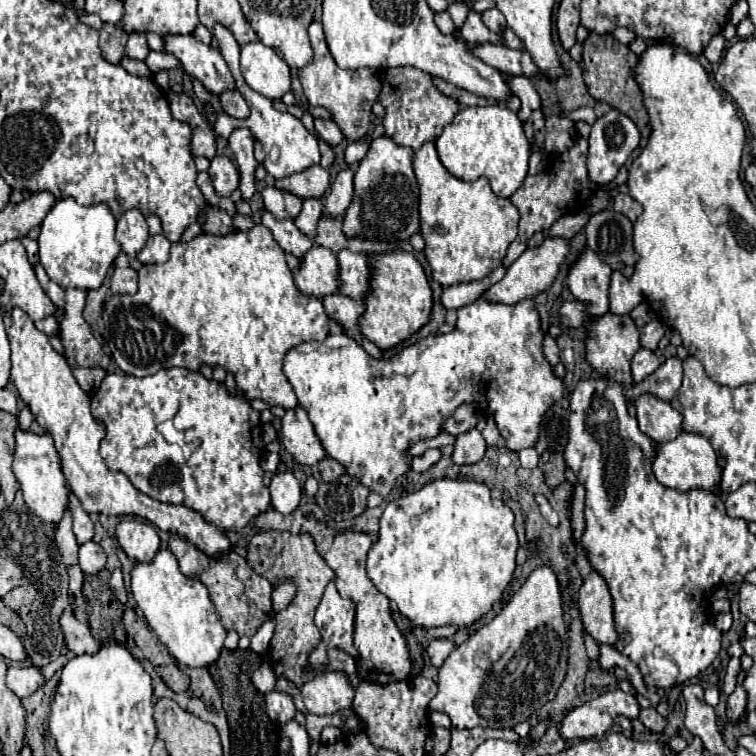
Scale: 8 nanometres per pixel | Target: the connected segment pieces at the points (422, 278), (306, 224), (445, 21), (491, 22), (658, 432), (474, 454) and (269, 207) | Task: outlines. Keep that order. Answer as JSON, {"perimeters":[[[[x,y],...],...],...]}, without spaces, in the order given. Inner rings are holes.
{"perimeters":[[[[392,251],[388,255],[372,257],[372,291],[366,297],[366,311],[360,319],[362,335],[386,351],[420,331],[432,317],[432,287],[420,261],[406,251]]],[[[304,199],[304,207],[300,215],[294,219],[294,225],[308,237],[314,235],[318,219],[322,217],[322,201],[320,199]]],[[[446,11],[444,13],[436,13],[434,21],[436,21],[436,25],[438,25],[442,35],[452,35],[454,33],[454,23],[452,23],[452,19],[450,19],[450,15]]],[[[488,9],[482,13],[482,21],[484,25],[494,31],[494,33],[502,33],[502,29],[506,29],[506,19],[498,9]]],[[[642,393],[634,399],[634,407],[640,431],[654,443],[672,441],[682,431],[682,415],[672,409],[668,401],[662,401],[652,393]]],[[[470,429],[456,437],[452,459],[458,465],[478,463],[478,461],[482,461],[484,453],[486,453],[486,441],[484,441],[482,433],[478,429]]],[[[270,183],[262,191],[262,199],[264,199],[266,211],[270,211],[276,219],[294,219],[294,217],[288,217],[288,191],[278,189]]]]}

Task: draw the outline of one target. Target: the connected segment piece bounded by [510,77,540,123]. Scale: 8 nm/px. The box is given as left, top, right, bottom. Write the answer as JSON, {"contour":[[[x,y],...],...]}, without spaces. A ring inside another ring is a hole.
{"contour":[[[512,77],[510,85],[512,85],[514,95],[520,97],[521,107],[517,116],[524,123],[534,109],[540,109],[540,97],[538,97],[538,93],[536,93],[536,89],[528,77]]]}

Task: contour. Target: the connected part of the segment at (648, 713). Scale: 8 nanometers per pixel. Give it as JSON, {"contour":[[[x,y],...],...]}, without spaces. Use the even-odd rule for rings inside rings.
{"contour":[[[646,707],[640,711],[640,721],[644,723],[644,727],[648,731],[654,731],[654,733],[662,733],[664,727],[666,727],[666,719],[654,709],[654,707]]]}

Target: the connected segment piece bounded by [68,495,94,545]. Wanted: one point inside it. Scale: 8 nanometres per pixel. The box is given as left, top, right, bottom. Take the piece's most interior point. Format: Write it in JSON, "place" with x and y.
{"place":[83,528]}

